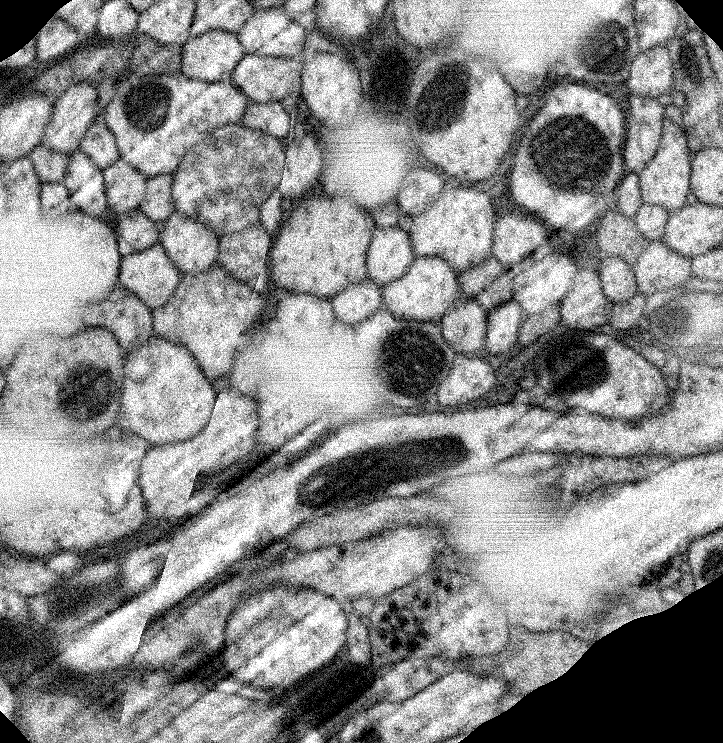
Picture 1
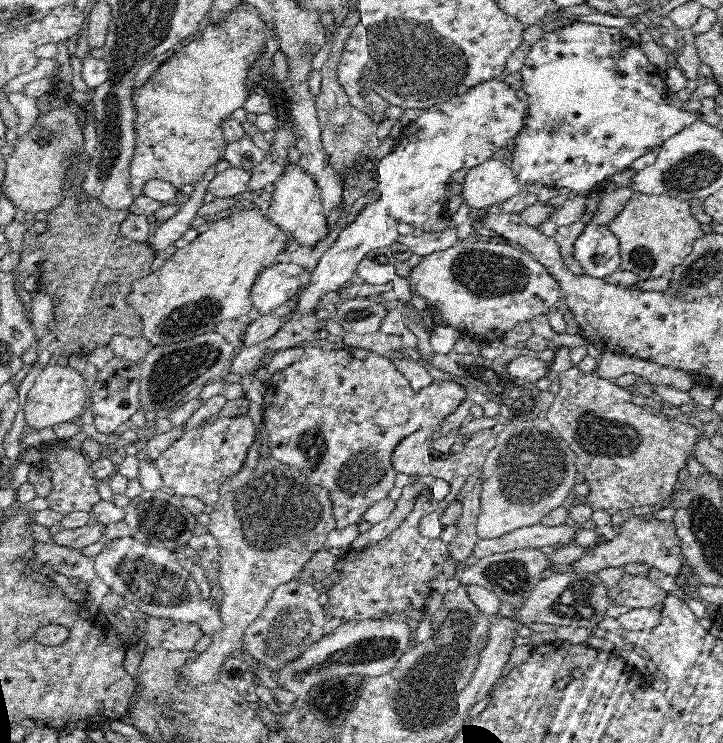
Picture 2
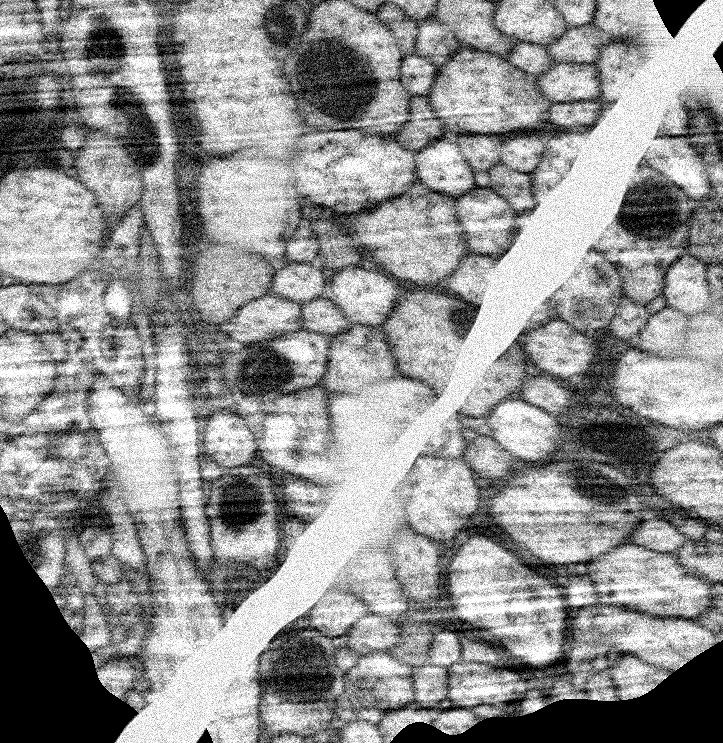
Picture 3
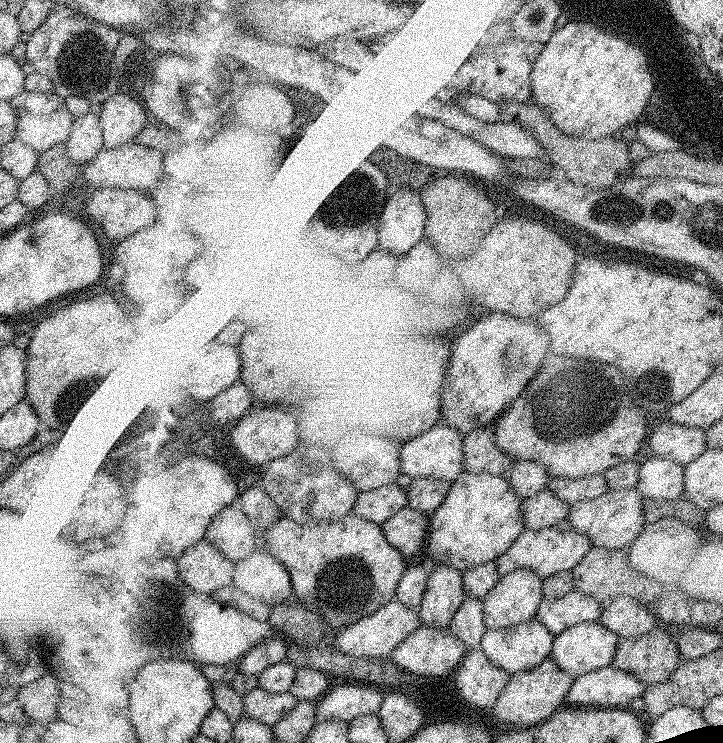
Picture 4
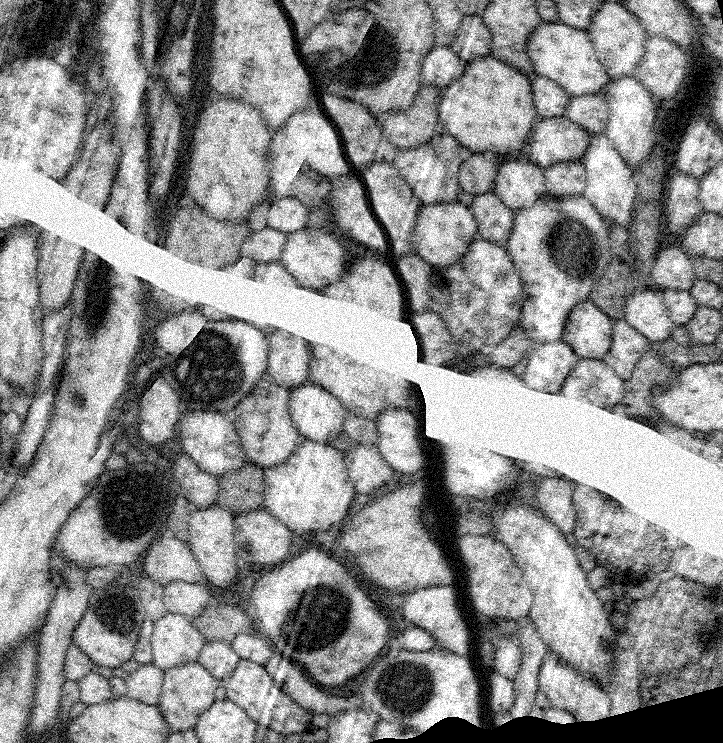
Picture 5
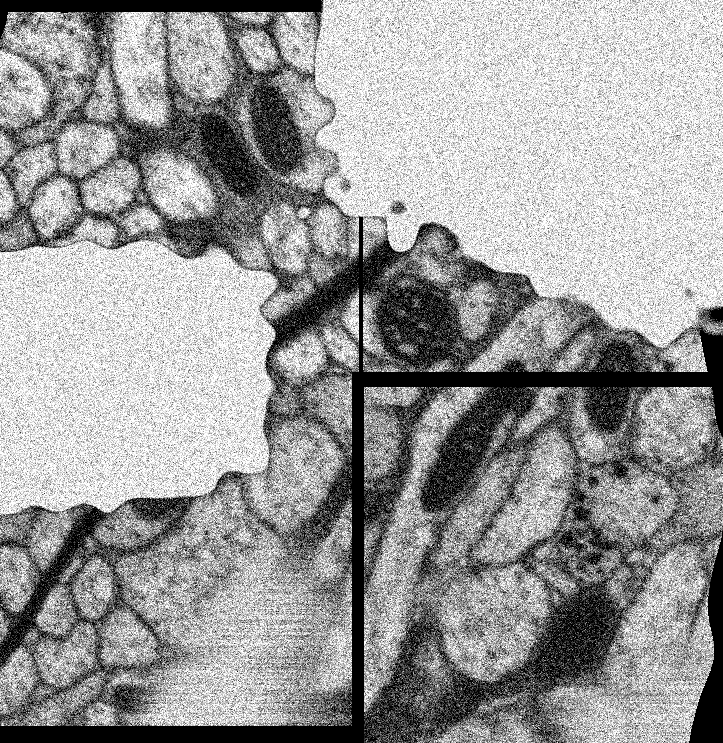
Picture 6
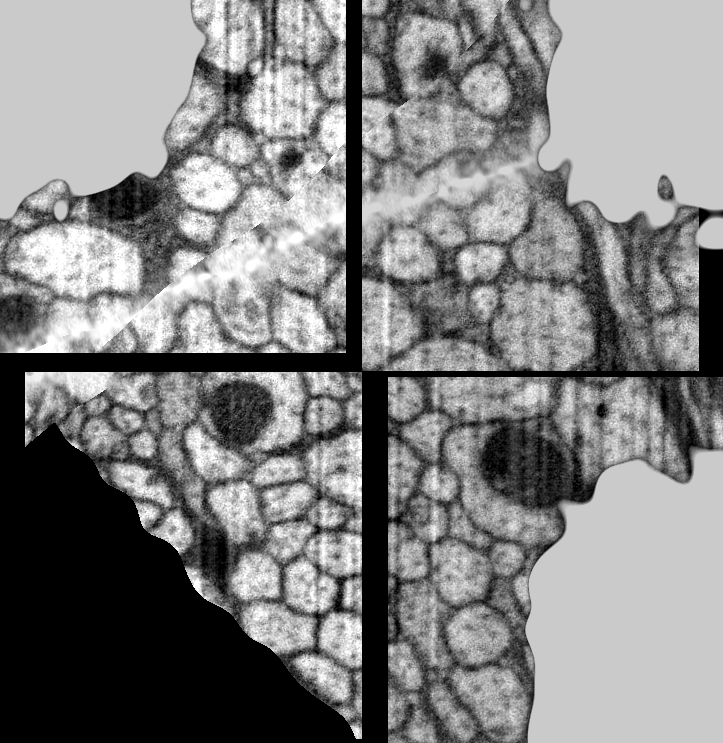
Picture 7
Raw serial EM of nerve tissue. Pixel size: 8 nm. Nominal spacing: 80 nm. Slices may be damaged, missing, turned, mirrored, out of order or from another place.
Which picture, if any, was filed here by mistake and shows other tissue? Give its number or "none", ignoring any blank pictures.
2

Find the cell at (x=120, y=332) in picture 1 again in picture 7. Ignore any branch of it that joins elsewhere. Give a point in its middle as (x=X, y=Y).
(x=424, y=435)

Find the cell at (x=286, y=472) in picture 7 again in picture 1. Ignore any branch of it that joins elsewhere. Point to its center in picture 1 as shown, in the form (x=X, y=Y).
(x=99, y=144)

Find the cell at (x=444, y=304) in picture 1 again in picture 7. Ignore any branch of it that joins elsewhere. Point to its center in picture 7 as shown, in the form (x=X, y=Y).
(x=338, y=132)

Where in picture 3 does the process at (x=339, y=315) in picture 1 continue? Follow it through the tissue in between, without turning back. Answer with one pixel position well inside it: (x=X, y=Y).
(x=362, y=356)

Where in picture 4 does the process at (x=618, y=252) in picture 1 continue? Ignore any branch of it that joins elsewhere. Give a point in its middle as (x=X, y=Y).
(x=61, y=171)

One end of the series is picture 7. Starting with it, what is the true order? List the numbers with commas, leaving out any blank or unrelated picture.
7, 3, 4, 5, 6, 1

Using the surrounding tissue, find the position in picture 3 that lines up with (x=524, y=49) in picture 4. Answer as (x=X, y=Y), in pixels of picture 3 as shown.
(x=40, y=300)

